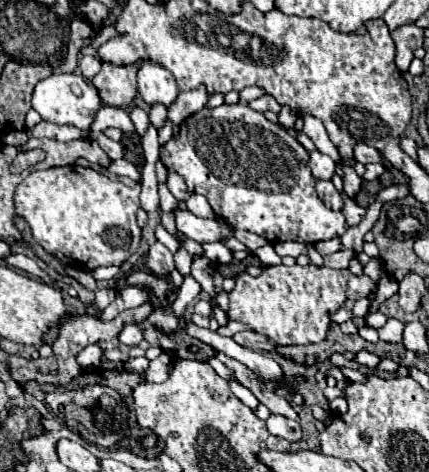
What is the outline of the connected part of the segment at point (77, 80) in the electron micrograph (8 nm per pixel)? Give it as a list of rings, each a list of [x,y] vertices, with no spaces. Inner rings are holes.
[[[78,73],[50,75],[42,79],[32,93],[32,109],[38,111],[44,121],[50,121],[56,125],[72,125],[82,131],[90,131],[94,115],[98,113],[100,107],[102,107],[102,99],[98,89]]]

